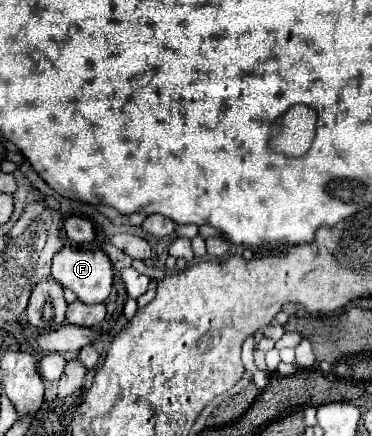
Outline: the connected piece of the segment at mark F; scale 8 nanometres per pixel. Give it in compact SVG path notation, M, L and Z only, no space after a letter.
M62 247L52 259L52 277L60 281L62 287L72 289L82 303L104 303L110 295L114 283L114 271L108 255L102 249L82 249L82 247Z

